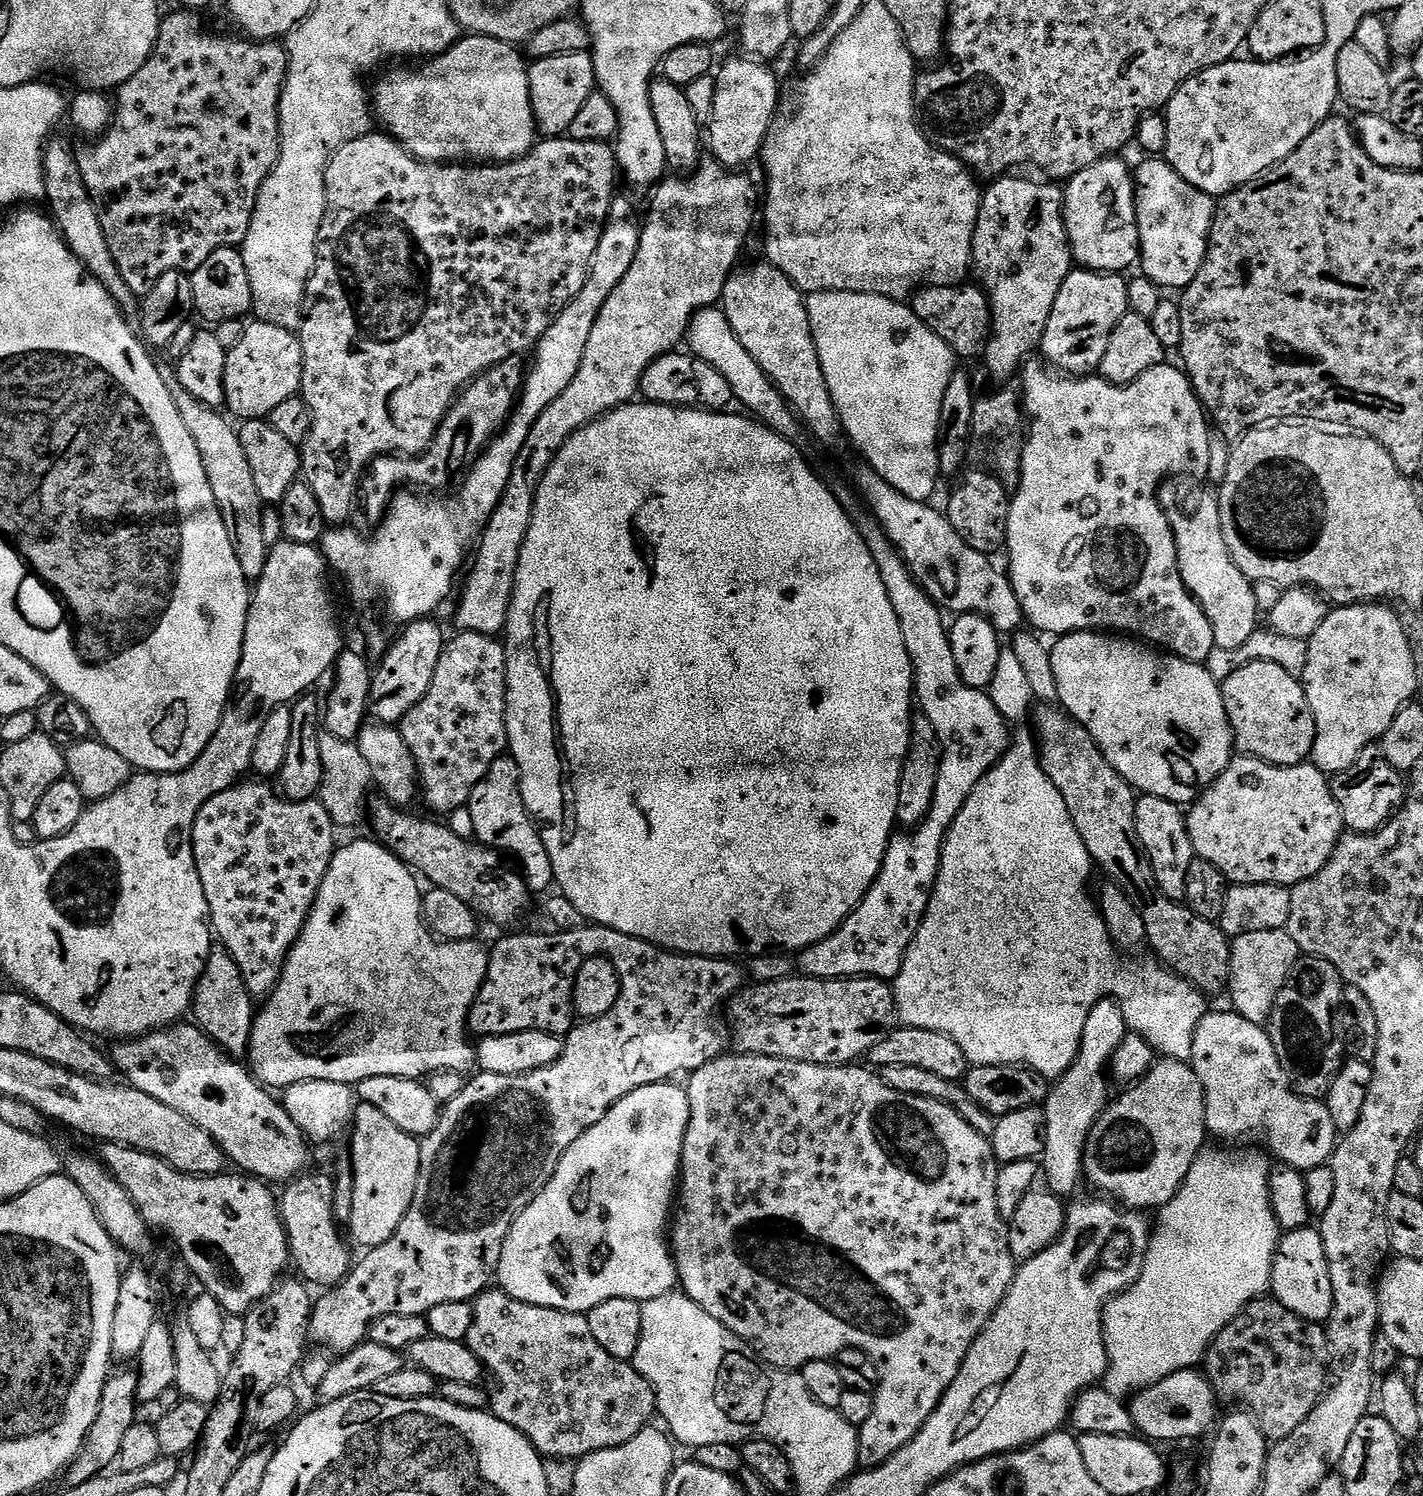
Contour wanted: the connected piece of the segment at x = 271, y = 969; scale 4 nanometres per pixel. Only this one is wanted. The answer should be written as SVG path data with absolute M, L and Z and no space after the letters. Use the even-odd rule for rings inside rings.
M248 778L243 782L233 784L231 788L214 794L214 798L210 798L202 806L202 810L198 810L198 818L194 822L194 830L192 831L192 845L198 866L198 878L202 878L202 890L206 894L206 902L208 903L208 919L212 921L215 939L219 943L221 940L224 943L221 945L232 953L238 970L242 974L242 982L246 982L246 990L254 998L267 998L275 990L290 950L296 945L296 939L304 929L310 910L318 898L318 890L322 886L322 878L326 878L326 870L332 861L332 853L338 847L338 841L336 841L337 825L333 824L330 814L326 814L326 806L322 806L319 799L290 800L281 795L273 785L272 789L268 784L271 783L261 782L256 778Z

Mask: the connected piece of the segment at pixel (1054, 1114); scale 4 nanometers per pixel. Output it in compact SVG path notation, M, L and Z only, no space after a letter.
M1111 998L1107 1000L1099 1000L1098 1003L1096 1003L1094 1006L1094 1010L1090 1010L1090 1018L1086 1018L1086 1027L1082 1029L1082 1046L1078 1050L1078 1058L1074 1058L1074 1062L1070 1066L1068 1073L1064 1076L1061 1076L1059 1080L1055 1081L1055 1083L1049 1087L1048 1098L1042 1105L1044 1109L1044 1154L1042 1157L1042 1176L1045 1181L1048 1179L1047 1187L1061 1198L1068 1198L1068 1195L1070 1195L1071 1192L1079 1186L1080 1180L1082 1184L1082 1177L1084 1176L1084 1147L1088 1141L1088 1135L1090 1134L1092 1127L1096 1125L1097 1118L1099 1118L1100 1115L1104 1113L1105 1108L1107 1108L1110 1103L1110 1095L1108 1096L1108 1084L1110 1085L1109 1072L1110 1065L1112 1063L1112 1056L1118 1050L1118 1046L1122 1046L1122 1042L1129 1034L1128 1023L1122 1014L1120 1005Z

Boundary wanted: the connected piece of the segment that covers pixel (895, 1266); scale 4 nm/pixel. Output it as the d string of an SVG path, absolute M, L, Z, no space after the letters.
M728 1055L717 1056L716 1059L702 1066L698 1071L691 1073L687 1077L688 1081L686 1081L688 1101L690 1102L690 1122L686 1126L682 1158L680 1159L678 1207L675 1209L674 1219L670 1224L670 1247L672 1259L676 1262L679 1287L684 1295L690 1297L694 1302L698 1302L698 1306L702 1306L702 1310L706 1310L706 1314L710 1314L710 1318L718 1318L718 1322L722 1322L722 1326L726 1326L735 1336L745 1340L755 1350L756 1355L764 1363L772 1365L773 1368L800 1370L810 1360L832 1360L847 1348L857 1348L866 1354L870 1354L870 1358L878 1366L880 1385L877 1386L874 1393L876 1401L872 1404L872 1413L865 1418L864 1425L861 1423L858 1428L860 1437L858 1454L860 1455L860 1464L864 1468L877 1468L879 1464L886 1462L894 1454L898 1454L898 1450L902 1450L902 1446L906 1446L914 1439L922 1430L924 1423L930 1418L930 1414L934 1414L934 1410L942 1402L946 1390L950 1390L954 1378L958 1378L970 1346L978 1338L978 1334L982 1334L982 1330L990 1322L990 1318L996 1313L1000 1303L1006 1298L1006 1294L1012 1285L1012 1279L1016 1277L1018 1262L1012 1257L1010 1250L1008 1225L1002 1218L1002 1214L998 1214L996 1183L1000 1173L1000 1164L992 1149L991 1139L978 1134L978 1130L974 1130L974 1126L970 1126L970 1122L966 1122L950 1106L946 1106L942 1102L934 1102L930 1098L918 1098L914 1094L902 1094L884 1083L875 1071L869 1070L867 1067L864 1067L864 1069L856 1068L860 1066L811 1064L797 1060L779 1060L773 1056Z

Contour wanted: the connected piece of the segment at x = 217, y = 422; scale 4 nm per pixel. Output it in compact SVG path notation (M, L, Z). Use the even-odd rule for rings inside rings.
M157 363L156 369L172 391L174 402L182 414L182 422L186 422L186 430L190 430L190 438L194 438L198 454L202 454L202 466L206 466L206 478L210 478L210 490L214 490L216 504L226 522L238 566L242 566L242 574L248 581L258 581L262 578L262 570L266 570L269 549L262 534L262 514L266 505L260 499L258 486L254 486L254 474L250 470L250 461L242 450L240 433L234 424L232 428L233 421L223 411L198 402L194 394L186 392L182 382L178 382L175 367L171 363Z

